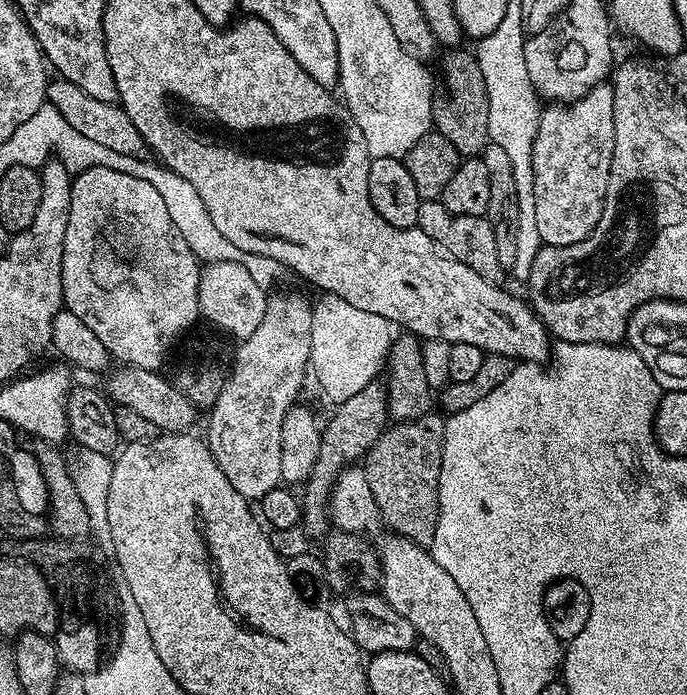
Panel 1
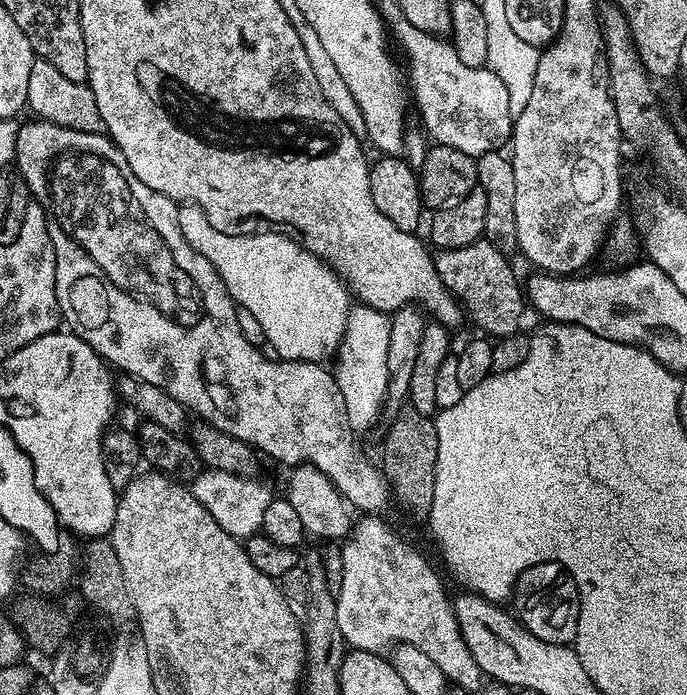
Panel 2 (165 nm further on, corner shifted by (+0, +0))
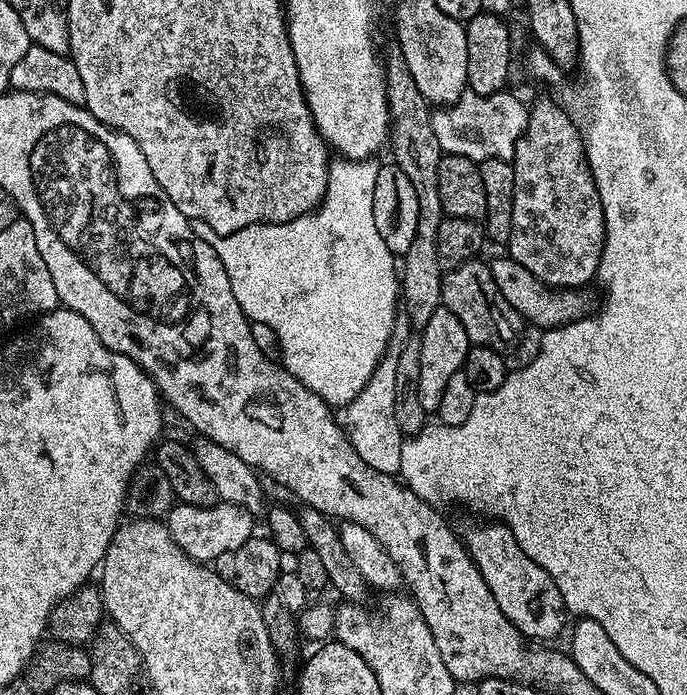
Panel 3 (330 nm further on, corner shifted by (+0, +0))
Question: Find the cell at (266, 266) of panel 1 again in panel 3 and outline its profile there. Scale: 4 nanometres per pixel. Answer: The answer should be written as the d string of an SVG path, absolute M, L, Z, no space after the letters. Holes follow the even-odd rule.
M336 158L328 165L328 189L318 207L306 216L299 216L290 222L281 224L255 224L249 228L238 230L229 236L217 236L206 222L201 220L191 221L192 233L197 240L205 240L212 245L222 266L226 270L226 278L230 278L230 290L234 290L234 298L238 298L238 306L242 306L245 316L251 322L262 322L274 330L274 334L280 339L279 359L282 366L302 386L314 390L329 406L347 406L355 399L356 395L370 382L371 375L383 359L391 342L392 331L395 326L396 309L401 299L400 282L398 279L398 260L393 256L386 242L382 242L382 234L378 234L378 226L374 226L374 182L380 169L380 164L375 159L349 160Z

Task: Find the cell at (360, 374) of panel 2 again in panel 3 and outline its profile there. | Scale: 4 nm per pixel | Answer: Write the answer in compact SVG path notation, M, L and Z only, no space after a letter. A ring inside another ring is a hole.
M400 306L396 309L395 326L392 331L391 342L383 359L380 360L371 375L370 382L347 405L344 422L349 440L355 452L371 469L378 470L387 476L399 475L401 470L402 446L404 434L394 419L395 375L397 374L398 354L404 342L411 337L412 327L409 314Z

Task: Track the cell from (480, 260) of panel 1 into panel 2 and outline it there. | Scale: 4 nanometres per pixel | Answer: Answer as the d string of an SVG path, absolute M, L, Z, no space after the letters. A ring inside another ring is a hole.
M483 238L475 240L470 246L441 251L439 255L438 267L442 282L460 301L467 319L469 316L484 331L481 333L492 338L515 334L521 327L520 319L526 309L526 296L513 261Z

